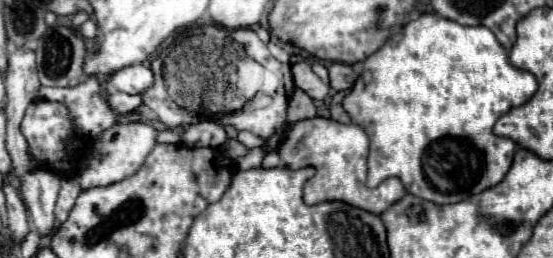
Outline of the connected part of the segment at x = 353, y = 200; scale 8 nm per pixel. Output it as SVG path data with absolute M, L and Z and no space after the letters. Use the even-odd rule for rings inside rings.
M323 117L305 119L301 123L295 123L291 127L289 137L279 147L279 157L285 167L289 169L315 167L317 169L317 175L311 177L303 189L303 201L307 205L317 205L325 201L343 201L353 207L379 215L385 209L389 209L397 199L401 199L405 195L405 189L399 179L387 179L379 187L367 189L365 187L367 153L369 153L369 139L359 125L355 123L341 125L341 123L333 123L331 119L323 119Z

